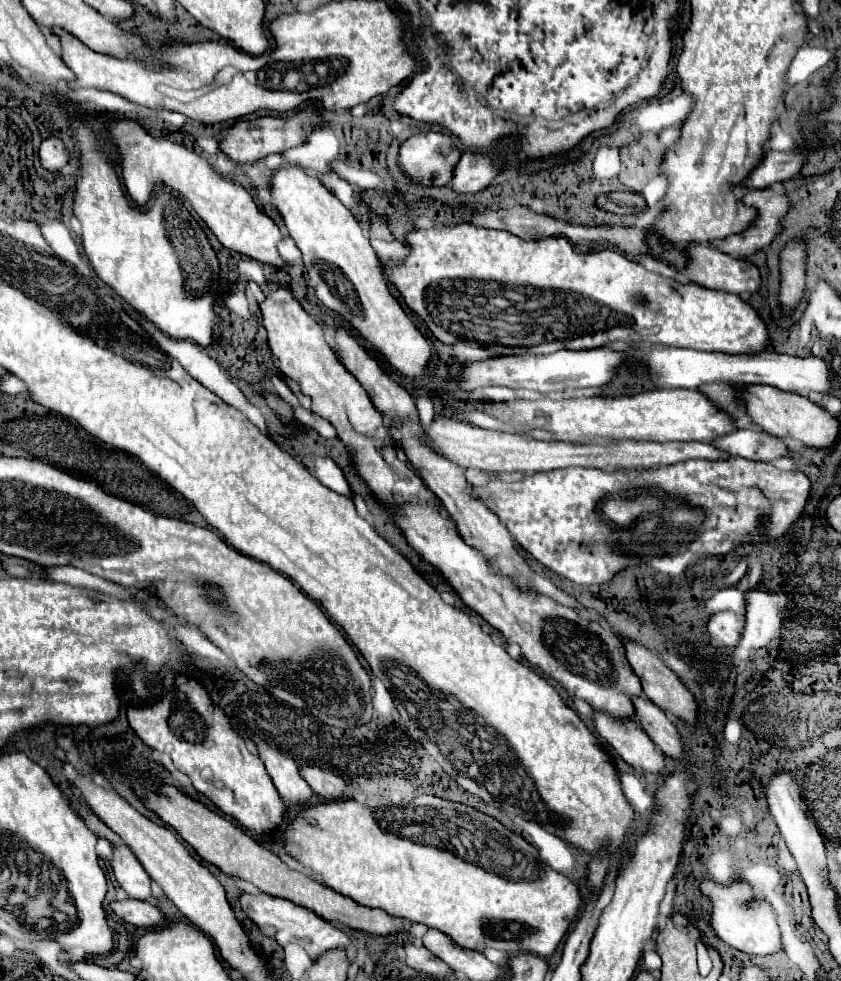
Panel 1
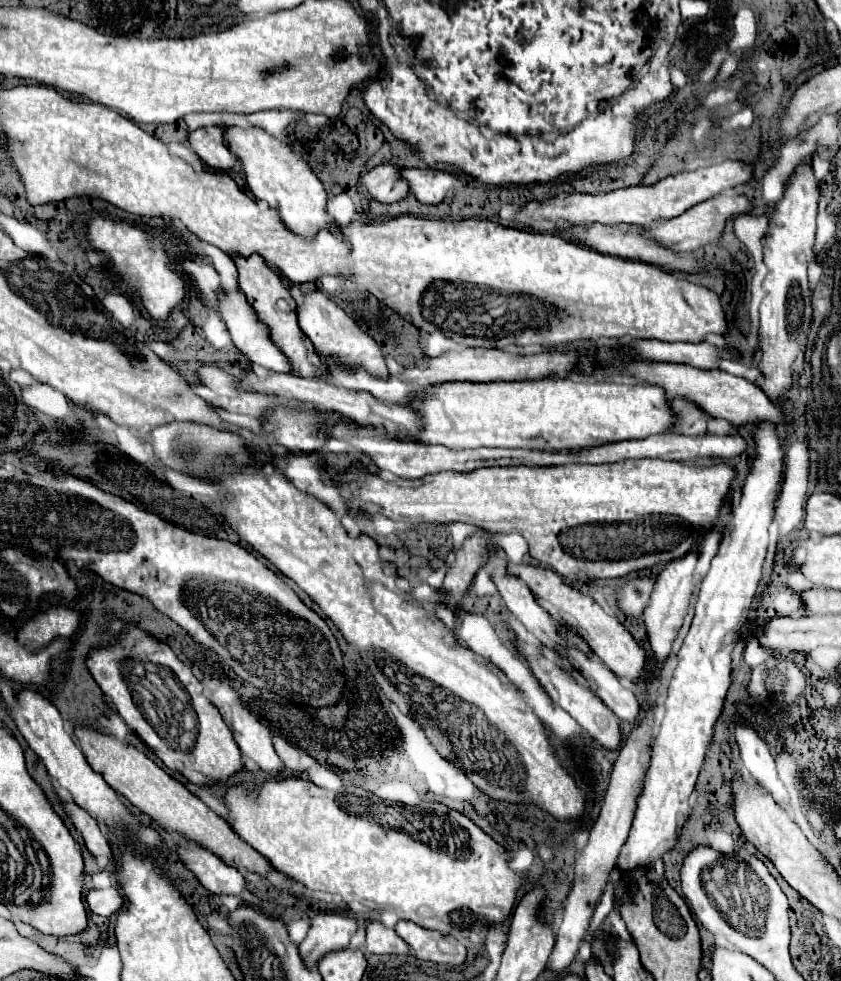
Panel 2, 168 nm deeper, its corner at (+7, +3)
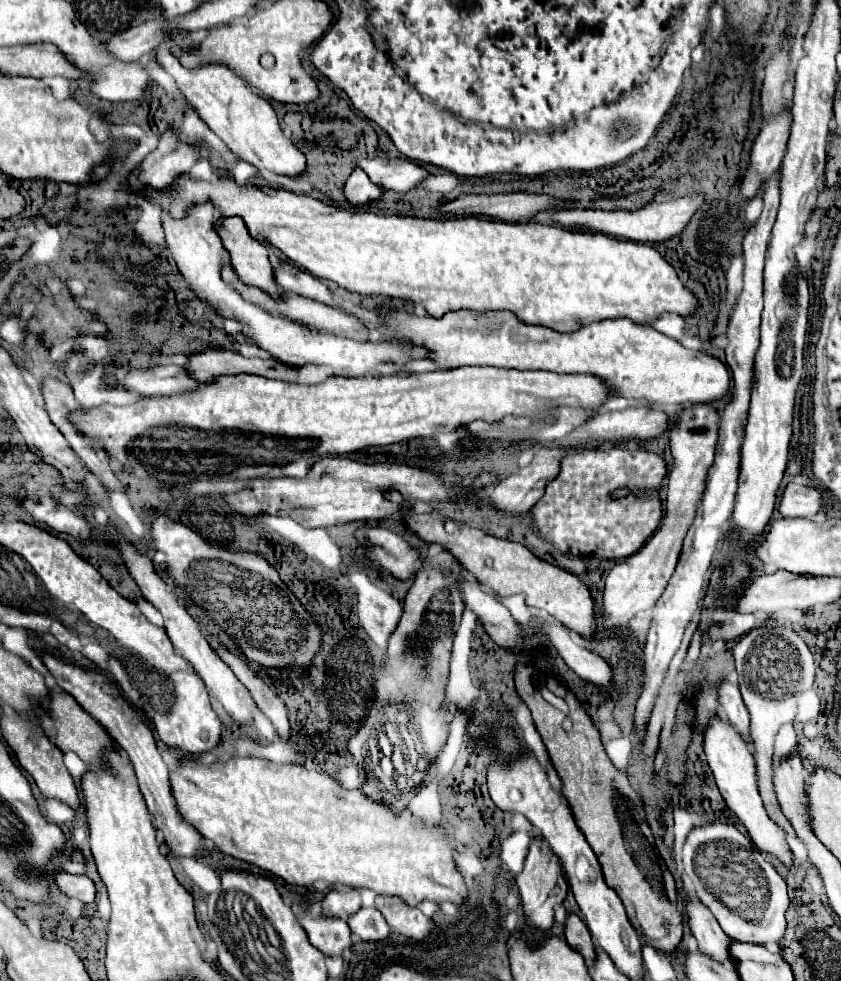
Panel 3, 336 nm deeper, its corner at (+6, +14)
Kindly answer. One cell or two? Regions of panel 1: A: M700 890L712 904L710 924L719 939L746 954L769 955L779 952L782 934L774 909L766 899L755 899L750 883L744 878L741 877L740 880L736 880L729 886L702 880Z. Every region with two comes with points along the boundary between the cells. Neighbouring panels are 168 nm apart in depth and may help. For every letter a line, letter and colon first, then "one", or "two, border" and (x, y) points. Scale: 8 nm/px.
A: one

